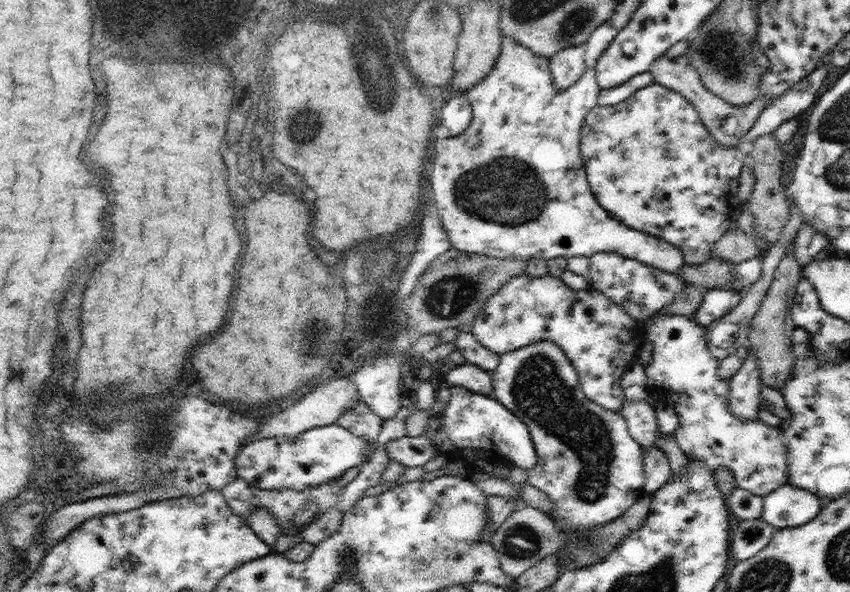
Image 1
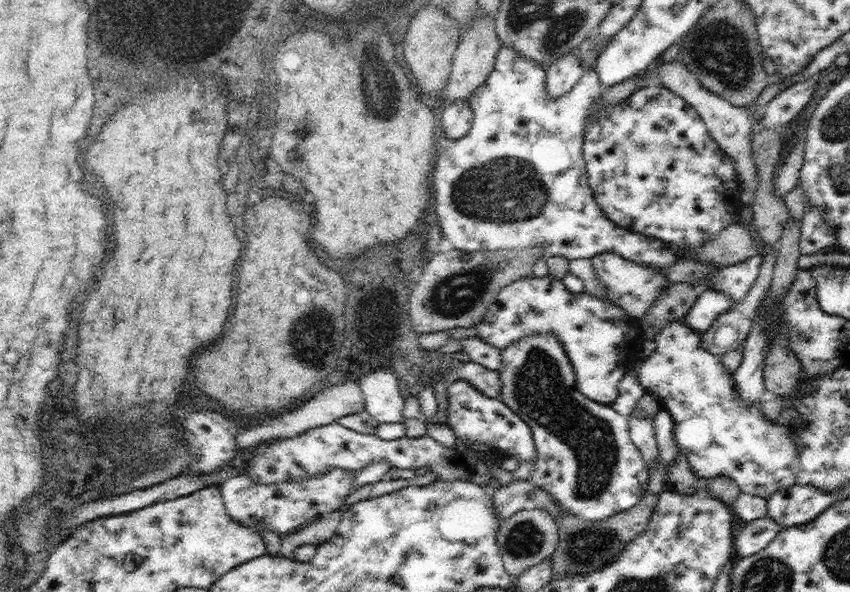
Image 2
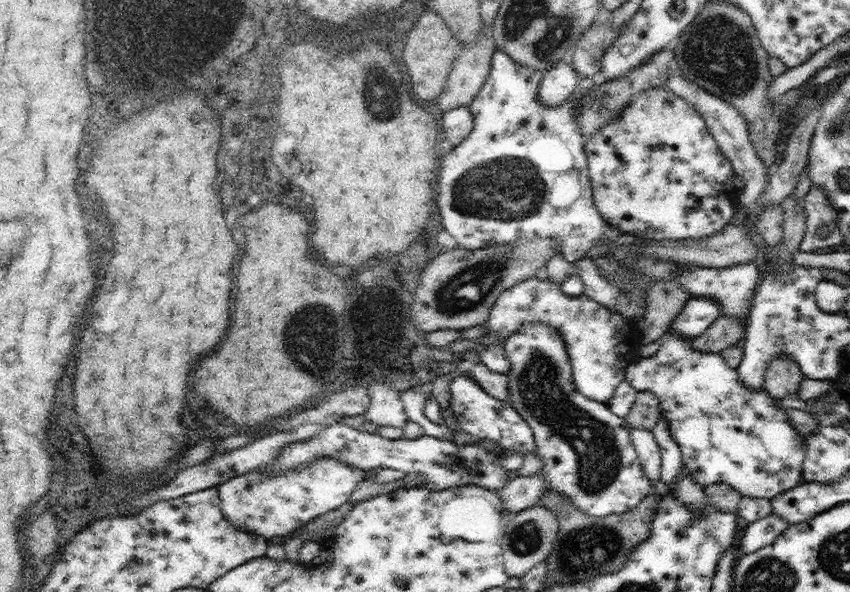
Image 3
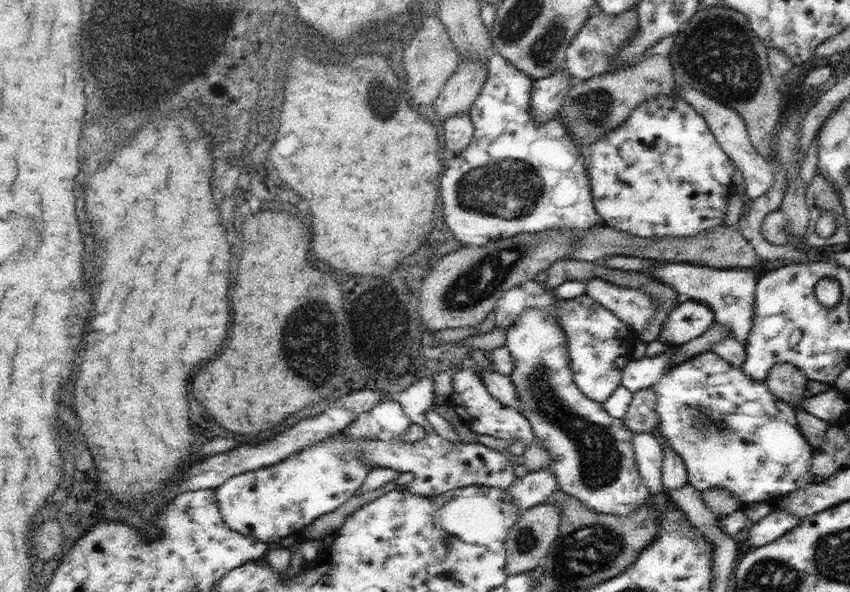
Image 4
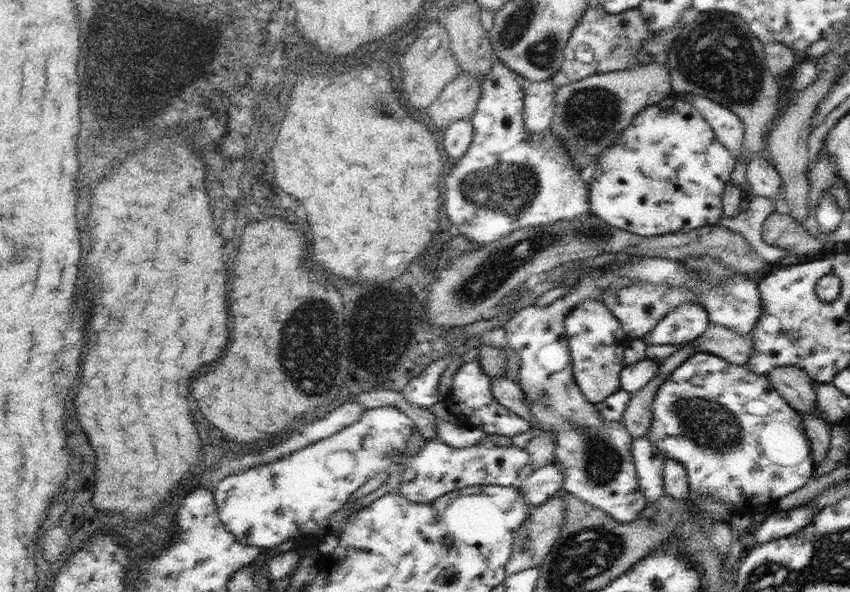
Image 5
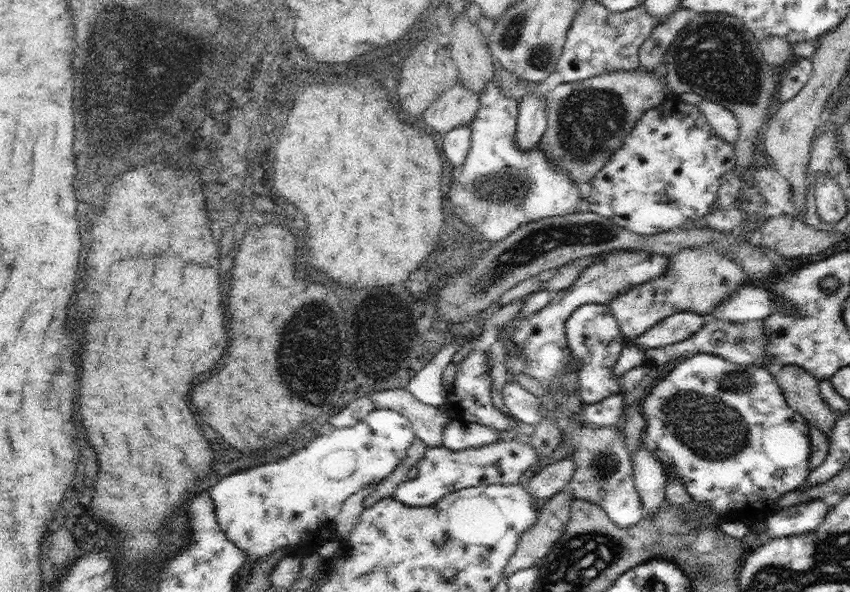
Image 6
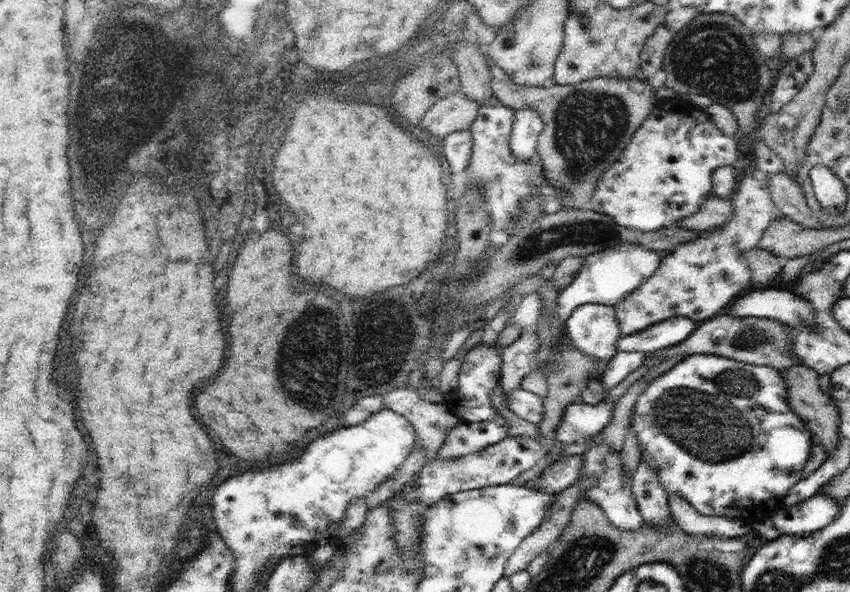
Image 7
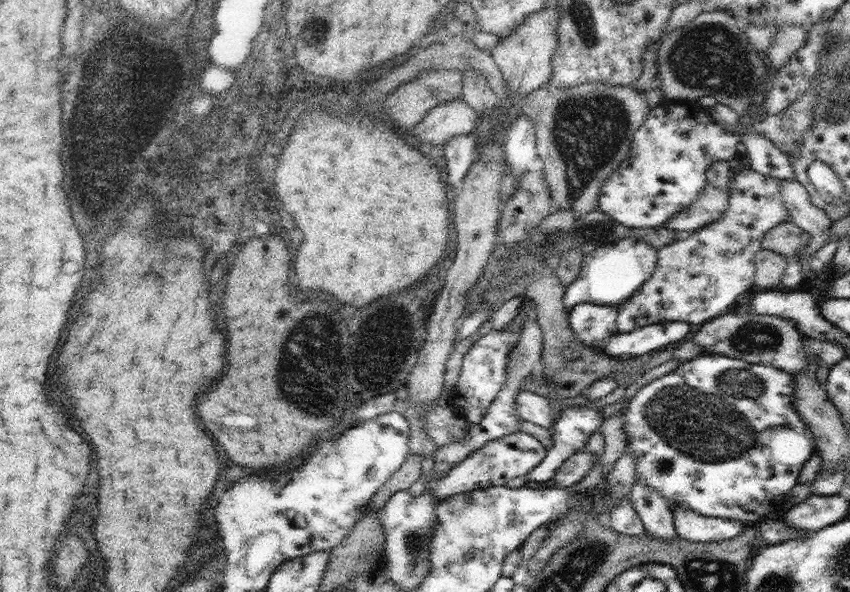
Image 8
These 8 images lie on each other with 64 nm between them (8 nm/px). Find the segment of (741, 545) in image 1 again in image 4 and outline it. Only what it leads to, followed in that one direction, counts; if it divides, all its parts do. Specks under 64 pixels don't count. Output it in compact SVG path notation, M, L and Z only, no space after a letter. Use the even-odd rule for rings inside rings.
M773 510L771 514L767 514L765 518L761 518L759 522L755 522L751 526L745 550L767 546L773 540L777 540L779 536L785 536L797 524L799 524L799 518L795 514L789 514L787 510ZM749 544L751 544L751 548L749 548Z

